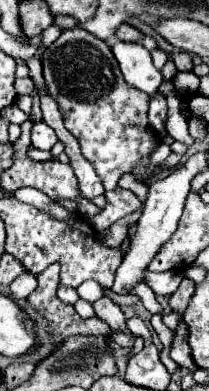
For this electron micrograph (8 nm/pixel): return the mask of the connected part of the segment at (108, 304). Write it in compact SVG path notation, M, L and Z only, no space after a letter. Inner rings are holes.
M101 297L93 303L93 309L95 309L95 315L103 321L109 323L111 329L117 329L117 331L127 331L125 327L125 315L121 313L121 309L107 297Z

